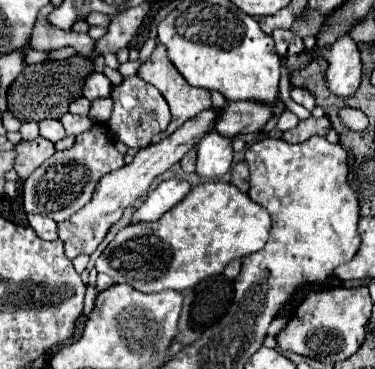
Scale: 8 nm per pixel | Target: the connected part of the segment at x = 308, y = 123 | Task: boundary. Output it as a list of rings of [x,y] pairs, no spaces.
[[[327,116],[323,118],[307,118],[307,120],[301,120],[295,128],[283,132],[283,140],[289,142],[289,144],[299,144],[299,142],[305,142],[309,140],[311,136],[327,136],[327,132],[331,130],[331,122]]]

